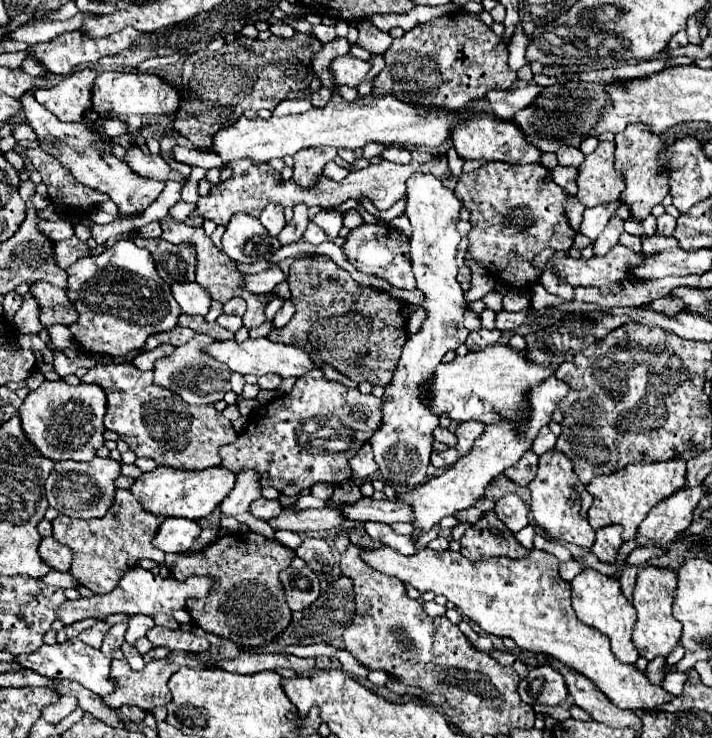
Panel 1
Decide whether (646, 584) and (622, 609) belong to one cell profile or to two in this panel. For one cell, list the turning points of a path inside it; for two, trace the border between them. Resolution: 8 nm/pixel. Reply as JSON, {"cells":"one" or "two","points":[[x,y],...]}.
{"cells":"two","points":[[632,600],[632,604],[635,606],[637,616],[637,620],[635,621],[632,630],[632,640],[635,644],[635,647],[639,650],[640,655]]}

